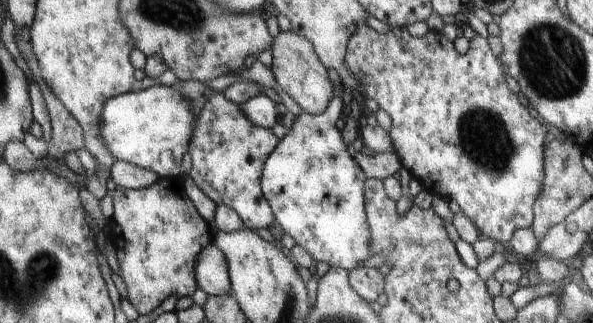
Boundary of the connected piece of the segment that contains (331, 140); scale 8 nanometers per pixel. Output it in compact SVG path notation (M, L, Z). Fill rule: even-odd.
M335 87L334 97L322 114L299 114L293 121L289 133L279 140L279 145L269 154L267 161L264 161L260 181L264 198L268 201L276 220L276 232L289 235L297 245L301 245L311 255L313 260L341 267L345 271L363 267L364 261L373 255L365 211L365 173L347 152L341 133L335 127L335 123L343 118L342 98L348 95L344 88Z

